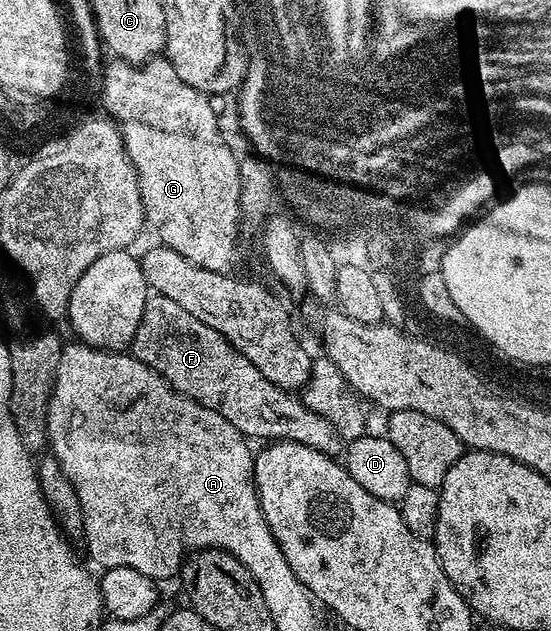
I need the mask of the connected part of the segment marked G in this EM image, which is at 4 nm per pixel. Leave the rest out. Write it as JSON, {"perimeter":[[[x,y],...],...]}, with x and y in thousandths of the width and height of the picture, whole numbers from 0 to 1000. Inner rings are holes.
{"perimeter":[[[200,94],[191,98],[187,113],[191,130],[191,149],[183,154],[183,171],[191,174],[201,192],[212,198],[221,211],[221,225],[229,235],[236,257],[243,260],[243,269],[250,273],[250,288],[254,290],[254,309],[261,322],[265,349],[270,361],[287,368],[285,380],[296,390],[310,393],[312,398],[325,399],[334,410],[377,429],[416,434],[421,423],[432,414],[432,350],[441,349],[441,338],[434,331],[434,312],[437,309],[437,271],[434,268],[434,250],[425,250],[425,242],[417,238],[417,230],[410,225],[410,217],[403,212],[403,204],[396,200],[396,185],[388,181],[390,163],[379,152],[345,138],[319,119],[312,100],[299,94],[274,94],[256,103],[241,103],[230,97]]]}

